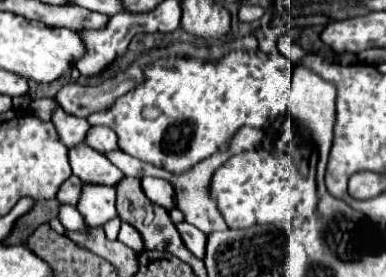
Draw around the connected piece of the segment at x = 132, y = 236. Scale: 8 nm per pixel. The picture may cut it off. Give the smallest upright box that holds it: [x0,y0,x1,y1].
[117,222,143,252]

